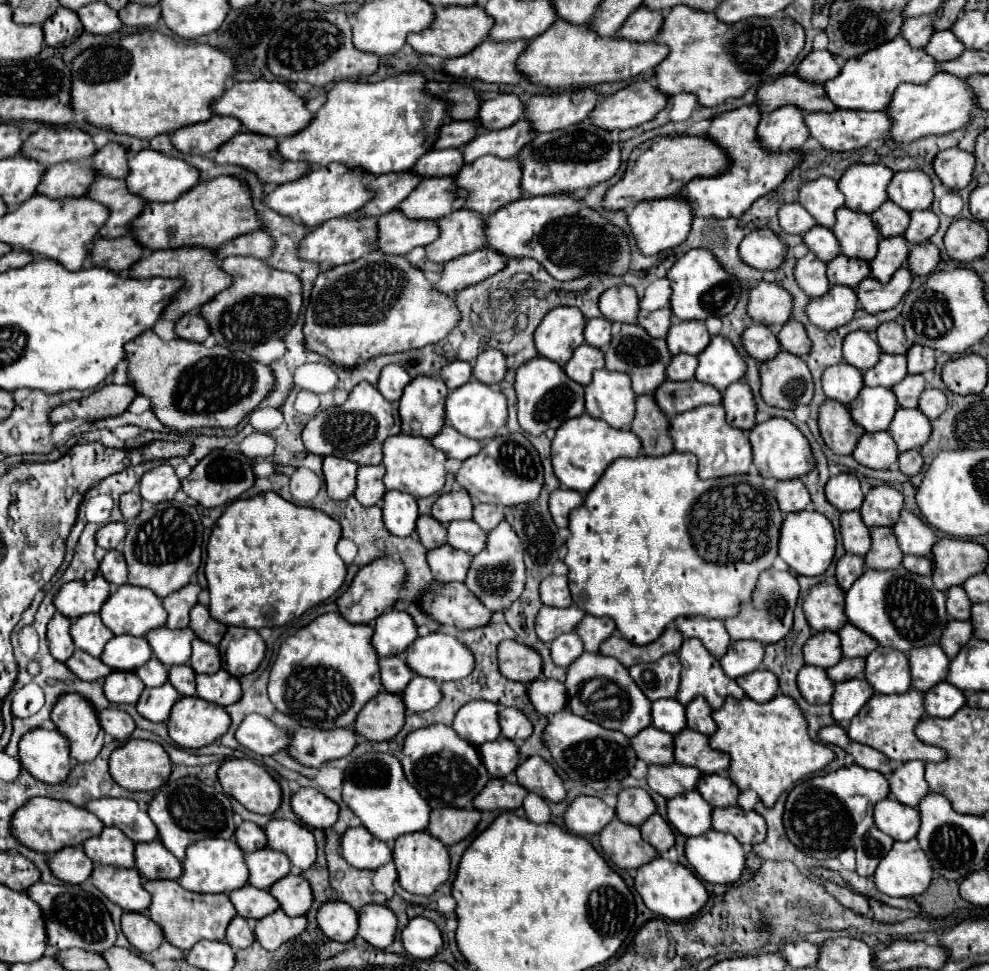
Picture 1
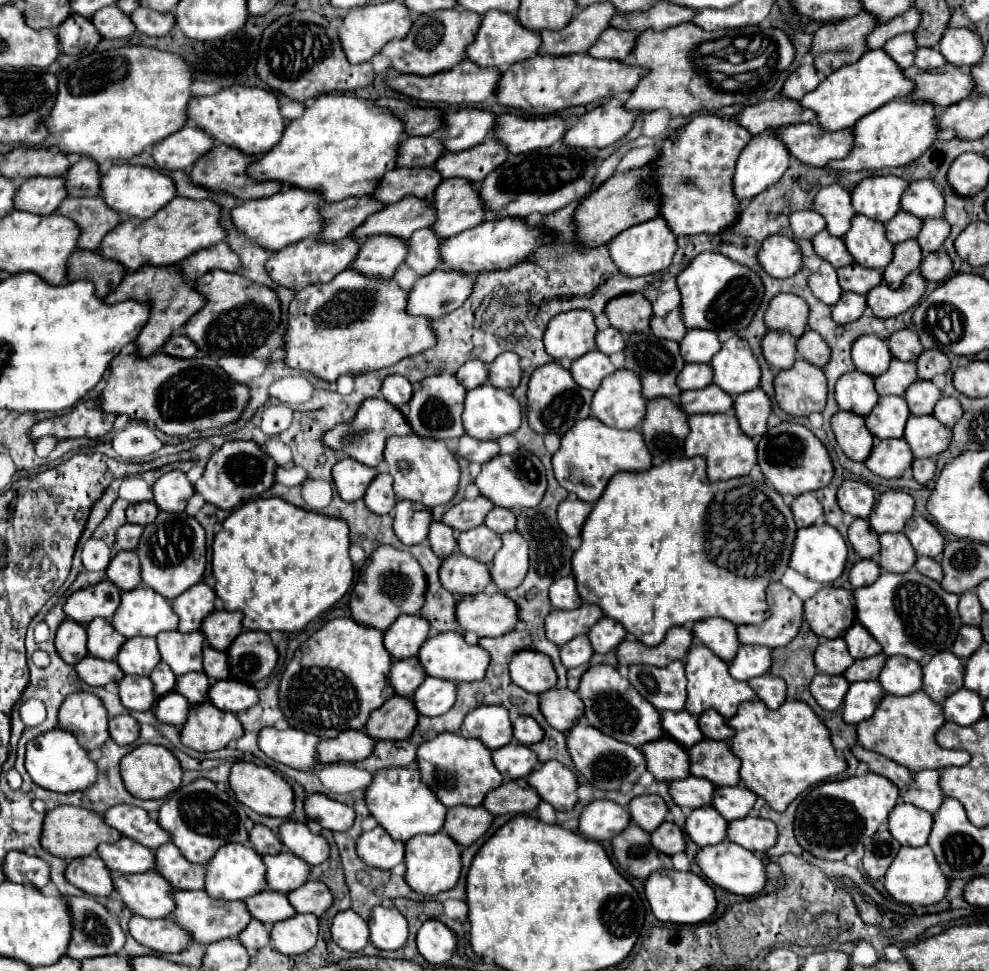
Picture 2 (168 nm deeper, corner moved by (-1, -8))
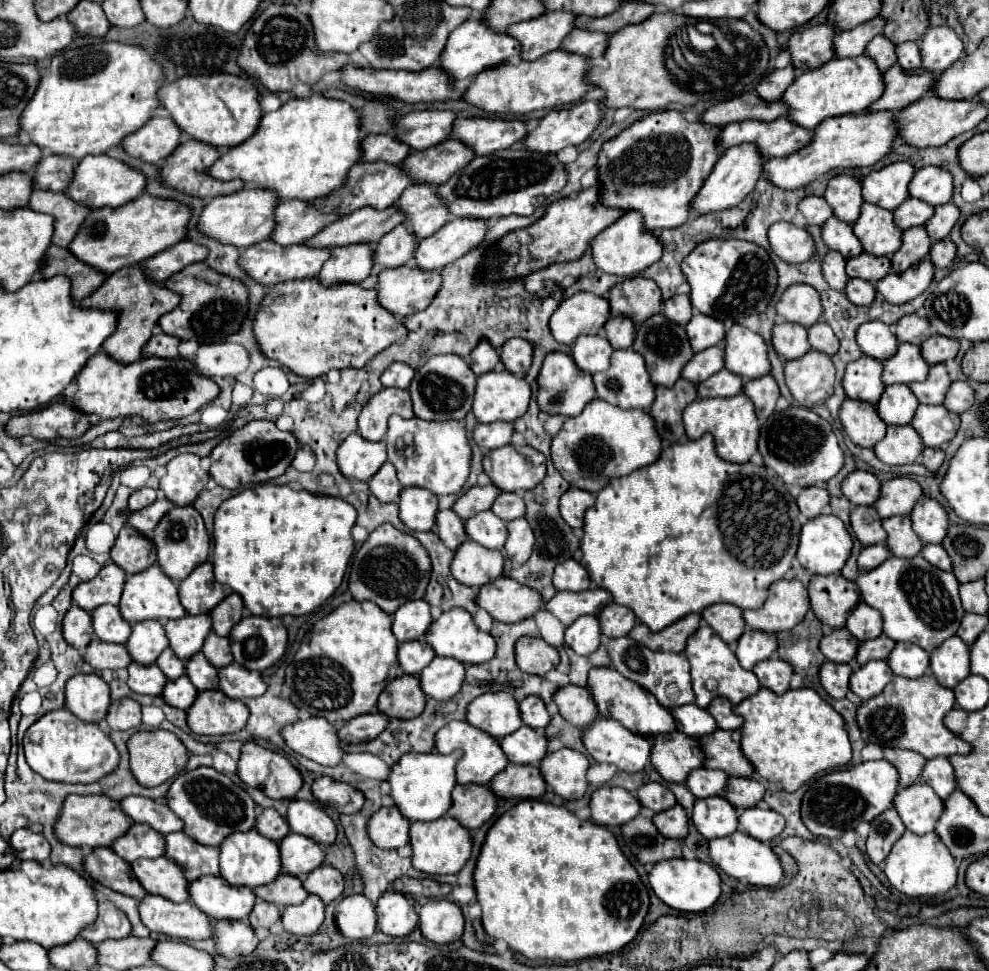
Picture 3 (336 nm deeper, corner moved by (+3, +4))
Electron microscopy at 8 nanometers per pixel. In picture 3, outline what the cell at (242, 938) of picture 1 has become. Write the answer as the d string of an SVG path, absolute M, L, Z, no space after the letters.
M256 900L254 910L248 916L252 928L270 928L280 920L280 908L266 900Z

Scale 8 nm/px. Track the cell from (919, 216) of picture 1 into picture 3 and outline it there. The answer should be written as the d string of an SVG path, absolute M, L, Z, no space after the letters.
M954 202L936 206L934 216L926 224L926 230L928 230L928 236L932 238L932 242L946 238L950 234L950 230L954 228L954 224L958 222L958 218L960 218L960 210Z

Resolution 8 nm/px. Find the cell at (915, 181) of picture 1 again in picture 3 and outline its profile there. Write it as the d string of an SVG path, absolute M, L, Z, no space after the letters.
M926 166L916 170L914 180L910 182L910 194L918 200L928 202L930 206L946 204L952 200L954 178L948 170L940 166Z

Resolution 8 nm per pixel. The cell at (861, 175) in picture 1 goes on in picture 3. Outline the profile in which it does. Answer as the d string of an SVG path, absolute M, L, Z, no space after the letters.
M894 162L882 170L870 172L862 180L862 194L866 202L872 202L880 208L896 210L910 194L908 184L916 168L908 162Z

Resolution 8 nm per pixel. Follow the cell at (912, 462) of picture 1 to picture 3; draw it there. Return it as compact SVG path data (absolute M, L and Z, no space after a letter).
M924 448L924 452L922 452L922 464L928 470L936 472L942 466L942 462L944 462L944 450L940 450L940 448Z

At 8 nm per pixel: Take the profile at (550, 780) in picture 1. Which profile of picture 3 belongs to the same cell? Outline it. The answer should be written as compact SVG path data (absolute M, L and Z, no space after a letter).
M562 748L558 752L552 752L540 764L546 782L552 786L556 794L560 794L566 800L584 796L588 788L586 780L588 766L590 766L588 758L572 748Z

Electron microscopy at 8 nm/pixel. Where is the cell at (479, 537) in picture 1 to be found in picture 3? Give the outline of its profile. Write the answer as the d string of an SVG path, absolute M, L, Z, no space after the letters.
M480 512L466 522L466 534L470 540L482 544L484 548L500 550L506 544L508 528L506 522L500 520L494 512Z

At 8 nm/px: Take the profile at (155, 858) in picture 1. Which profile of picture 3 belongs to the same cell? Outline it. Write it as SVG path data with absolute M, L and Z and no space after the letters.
M172 832L166 836L166 858L180 864L190 882L206 874L216 876L220 872L218 856L220 848L196 844L196 840L188 840L184 832Z

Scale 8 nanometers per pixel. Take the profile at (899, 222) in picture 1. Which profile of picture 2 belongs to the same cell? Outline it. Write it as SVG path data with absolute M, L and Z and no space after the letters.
M900 210L892 220L888 220L884 226L886 226L886 236L892 244L900 244L908 238L916 238L916 234L920 232L920 224L922 220Z

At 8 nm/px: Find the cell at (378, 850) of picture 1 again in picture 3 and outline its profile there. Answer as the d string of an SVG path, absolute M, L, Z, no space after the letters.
M396 806L380 808L368 822L368 834L380 848L400 848L408 844L408 828L410 822L400 816Z

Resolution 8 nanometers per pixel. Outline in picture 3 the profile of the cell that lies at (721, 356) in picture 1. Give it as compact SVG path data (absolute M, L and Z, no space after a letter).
M734 324L724 340L726 350L726 368L744 380L754 380L770 374L768 344L758 332Z

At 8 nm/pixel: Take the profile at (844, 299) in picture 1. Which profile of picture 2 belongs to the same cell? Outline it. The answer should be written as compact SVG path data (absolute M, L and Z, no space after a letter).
M844 292L836 306L832 306L832 320L836 324L848 324L862 316L866 308L866 296L856 292Z

